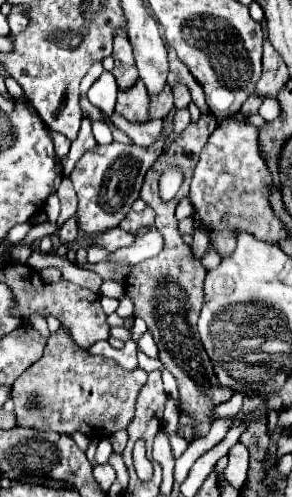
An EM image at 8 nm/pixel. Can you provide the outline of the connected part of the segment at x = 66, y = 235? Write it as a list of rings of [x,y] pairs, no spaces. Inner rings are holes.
[[[70,217],[70,219],[62,225],[62,229],[58,231],[58,235],[60,235],[62,243],[72,243],[72,241],[76,239],[76,235],[78,235],[78,221],[74,221],[74,217]]]

